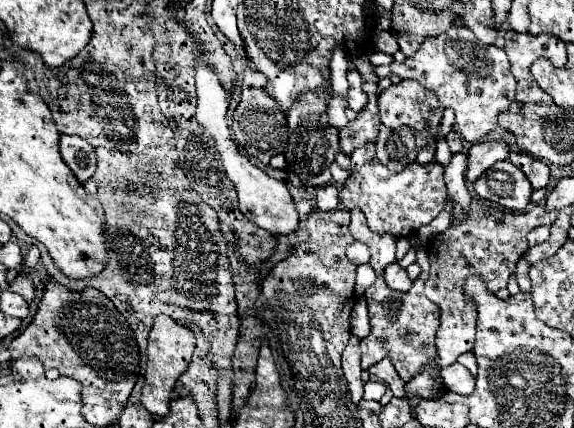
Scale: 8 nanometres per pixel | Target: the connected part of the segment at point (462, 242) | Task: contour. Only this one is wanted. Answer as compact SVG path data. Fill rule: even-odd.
M474 198L468 218L464 222L452 224L446 232L438 234L432 242L428 242L428 258L430 258L430 278L426 280L424 294L432 300L442 316L440 316L440 330L436 334L436 348L438 348L438 364L442 368L452 366L456 358L464 352L474 348L474 332L476 332L476 306L464 300L464 282L470 274L480 274L494 294L500 288L506 288L508 278L516 270L516 262L528 248L526 234L538 226L552 224L558 216L558 210L546 212L544 206L532 204L521 211L492 208L486 202Z

